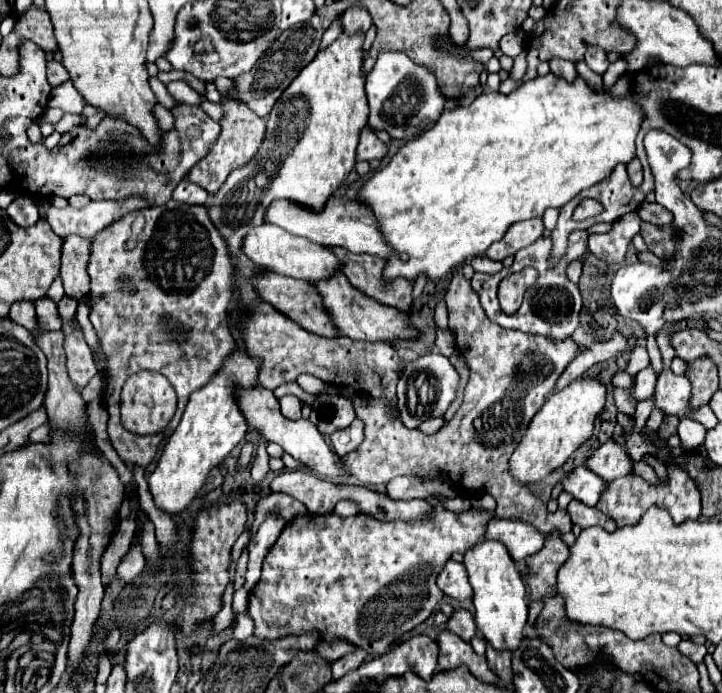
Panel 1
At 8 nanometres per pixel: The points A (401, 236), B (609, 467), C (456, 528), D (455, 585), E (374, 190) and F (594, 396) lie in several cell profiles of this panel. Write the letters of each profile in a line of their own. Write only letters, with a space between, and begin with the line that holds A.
A E
B
C
D
F

